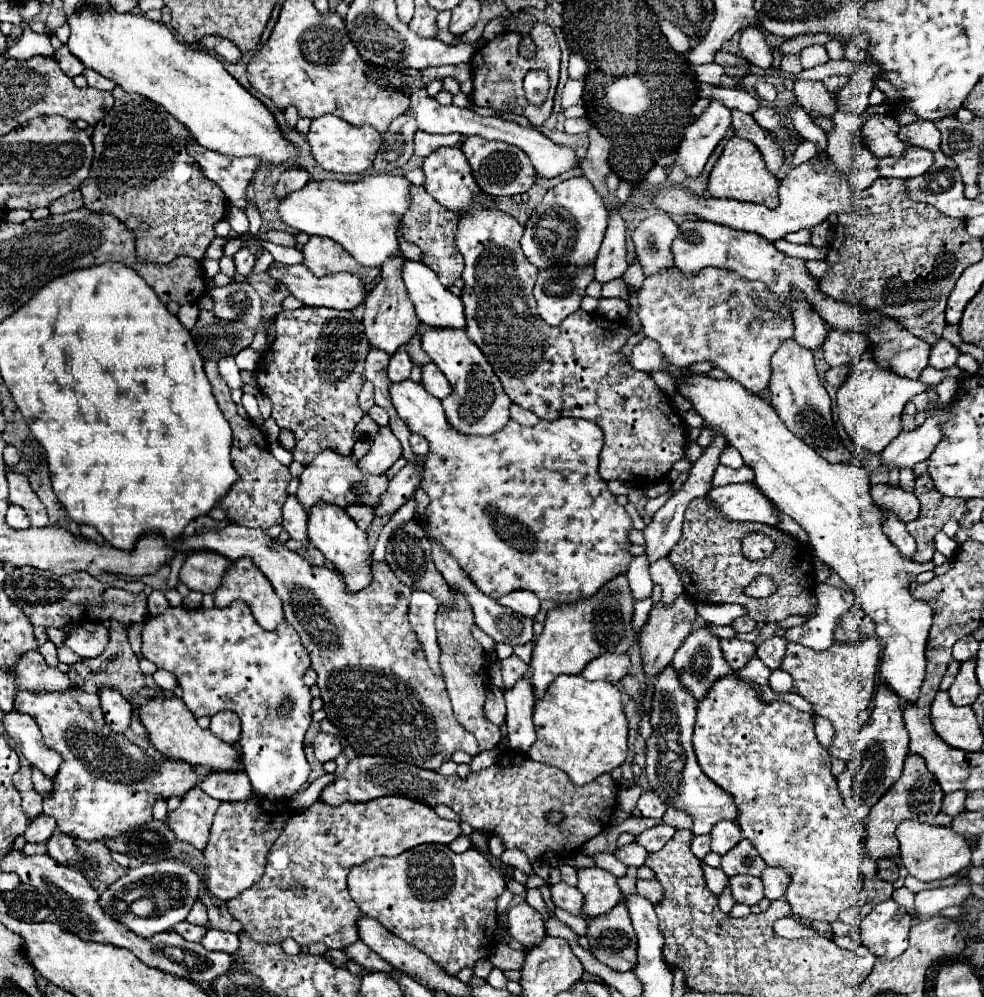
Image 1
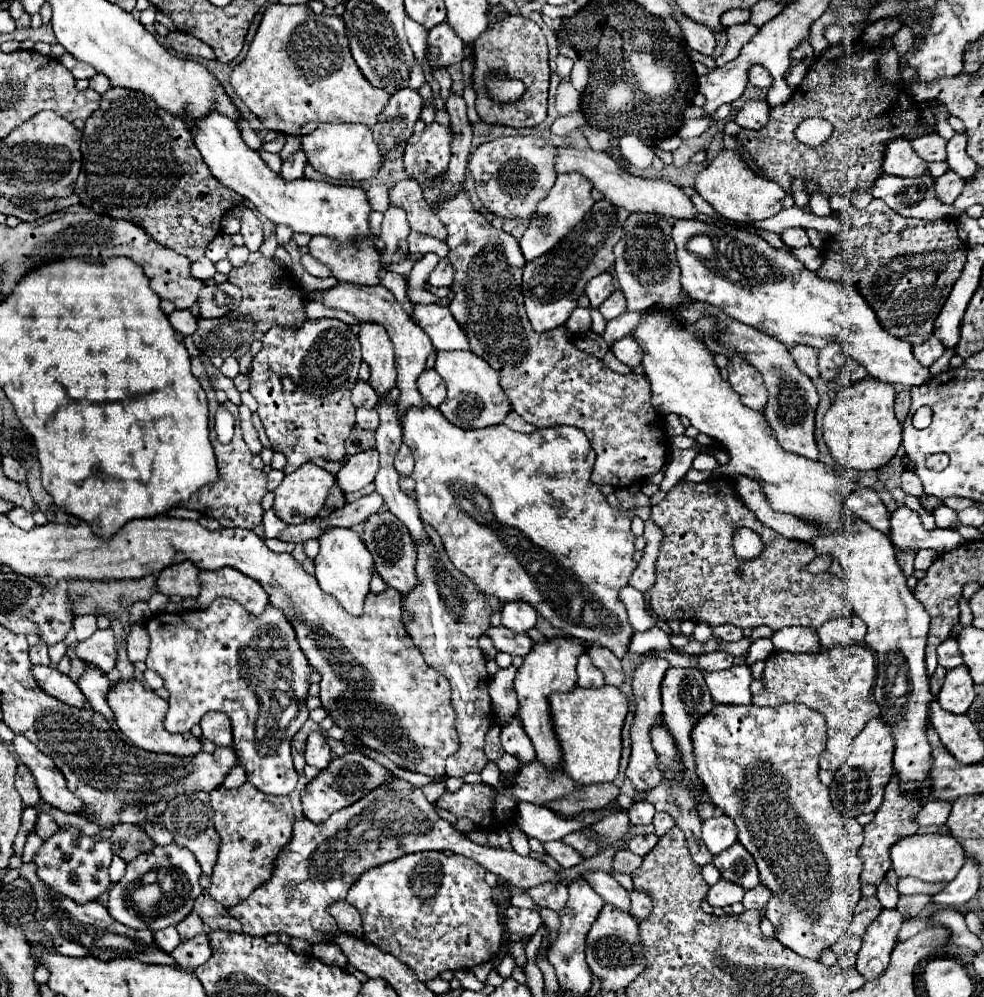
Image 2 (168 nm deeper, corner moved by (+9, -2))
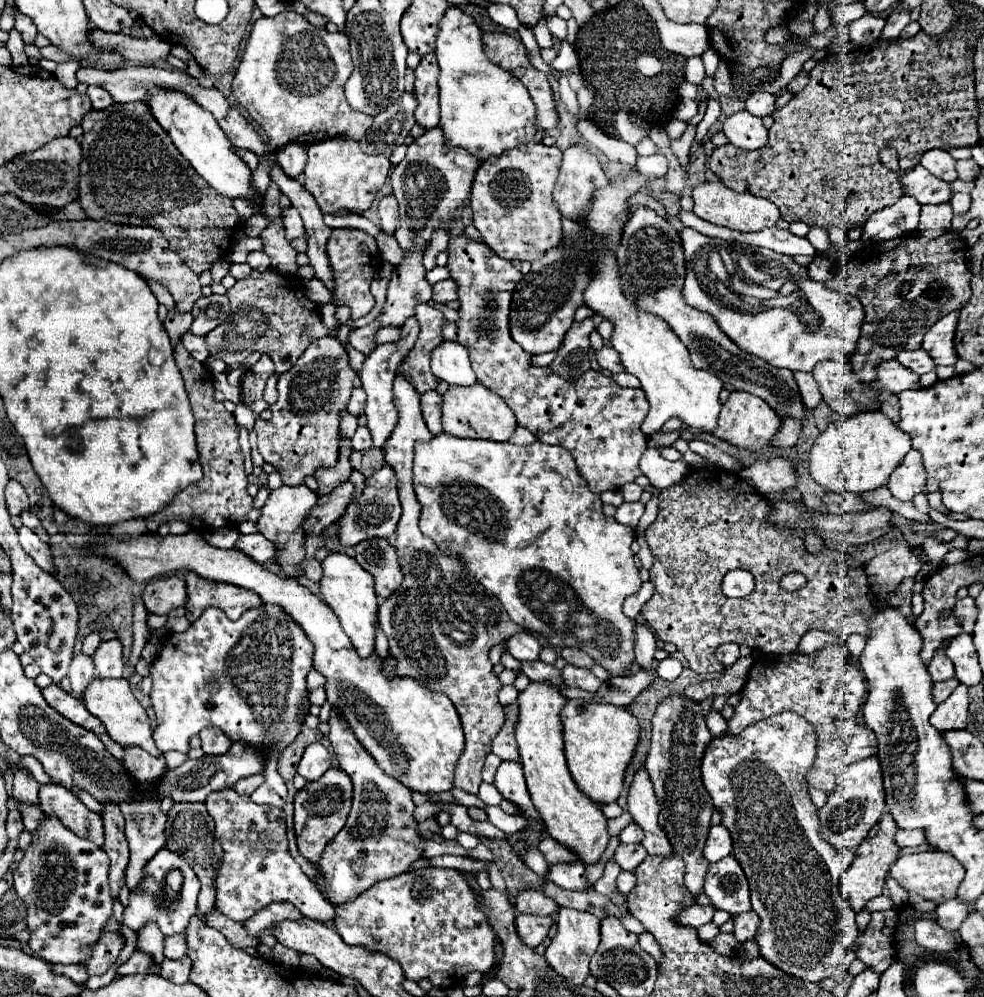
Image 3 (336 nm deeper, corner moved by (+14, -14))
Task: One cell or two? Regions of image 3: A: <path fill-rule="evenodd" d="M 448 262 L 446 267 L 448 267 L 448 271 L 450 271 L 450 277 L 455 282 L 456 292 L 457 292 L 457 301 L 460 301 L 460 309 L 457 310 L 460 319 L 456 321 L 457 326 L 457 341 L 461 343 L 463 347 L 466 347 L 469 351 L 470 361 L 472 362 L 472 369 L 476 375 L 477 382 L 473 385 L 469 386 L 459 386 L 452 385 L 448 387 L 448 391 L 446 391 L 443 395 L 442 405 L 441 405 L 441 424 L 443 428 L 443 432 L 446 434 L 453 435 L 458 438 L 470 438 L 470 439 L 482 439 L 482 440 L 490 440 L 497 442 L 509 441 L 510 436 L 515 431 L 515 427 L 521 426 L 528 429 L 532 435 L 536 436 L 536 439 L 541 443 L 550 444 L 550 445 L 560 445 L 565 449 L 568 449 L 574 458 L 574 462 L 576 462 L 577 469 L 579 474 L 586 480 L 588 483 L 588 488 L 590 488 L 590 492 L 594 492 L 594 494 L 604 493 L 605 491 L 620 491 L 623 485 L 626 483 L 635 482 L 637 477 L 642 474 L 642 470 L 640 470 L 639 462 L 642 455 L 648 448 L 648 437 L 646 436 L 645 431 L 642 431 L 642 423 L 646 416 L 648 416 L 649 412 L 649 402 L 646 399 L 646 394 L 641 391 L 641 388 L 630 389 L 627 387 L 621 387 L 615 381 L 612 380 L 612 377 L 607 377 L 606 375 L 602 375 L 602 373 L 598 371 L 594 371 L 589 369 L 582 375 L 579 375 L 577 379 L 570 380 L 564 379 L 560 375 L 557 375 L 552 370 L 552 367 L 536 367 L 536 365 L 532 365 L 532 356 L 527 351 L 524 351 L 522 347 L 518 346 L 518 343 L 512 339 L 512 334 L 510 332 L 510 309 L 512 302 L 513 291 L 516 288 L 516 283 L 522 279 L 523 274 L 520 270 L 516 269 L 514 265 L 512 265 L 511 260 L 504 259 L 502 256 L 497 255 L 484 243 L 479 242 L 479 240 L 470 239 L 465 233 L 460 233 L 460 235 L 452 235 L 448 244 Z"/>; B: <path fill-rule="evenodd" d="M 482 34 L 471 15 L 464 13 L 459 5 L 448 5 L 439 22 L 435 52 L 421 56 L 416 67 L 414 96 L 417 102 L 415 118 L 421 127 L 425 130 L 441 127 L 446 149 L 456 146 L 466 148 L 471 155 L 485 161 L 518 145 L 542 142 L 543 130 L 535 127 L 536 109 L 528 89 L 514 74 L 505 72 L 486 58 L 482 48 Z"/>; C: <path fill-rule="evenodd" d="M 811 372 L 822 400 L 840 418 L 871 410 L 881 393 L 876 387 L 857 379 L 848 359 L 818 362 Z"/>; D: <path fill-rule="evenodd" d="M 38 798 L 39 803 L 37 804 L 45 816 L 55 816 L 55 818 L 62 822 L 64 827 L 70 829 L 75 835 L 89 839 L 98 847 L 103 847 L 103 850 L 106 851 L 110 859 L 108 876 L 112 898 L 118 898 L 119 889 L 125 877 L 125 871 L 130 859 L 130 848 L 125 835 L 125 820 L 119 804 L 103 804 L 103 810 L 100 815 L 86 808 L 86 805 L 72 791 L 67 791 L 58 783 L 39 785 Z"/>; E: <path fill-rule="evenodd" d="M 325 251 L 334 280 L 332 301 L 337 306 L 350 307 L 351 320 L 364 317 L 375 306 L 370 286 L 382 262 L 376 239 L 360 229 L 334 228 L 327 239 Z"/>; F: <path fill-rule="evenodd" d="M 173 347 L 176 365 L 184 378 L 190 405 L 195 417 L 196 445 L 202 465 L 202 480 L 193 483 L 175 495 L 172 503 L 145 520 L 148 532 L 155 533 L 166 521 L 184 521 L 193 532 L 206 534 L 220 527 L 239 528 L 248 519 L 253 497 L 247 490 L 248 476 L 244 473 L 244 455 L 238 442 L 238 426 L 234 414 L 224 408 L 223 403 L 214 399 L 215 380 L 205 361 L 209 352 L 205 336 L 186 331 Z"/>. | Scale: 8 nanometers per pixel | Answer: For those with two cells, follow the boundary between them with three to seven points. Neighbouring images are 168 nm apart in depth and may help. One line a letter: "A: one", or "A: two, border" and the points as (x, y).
A: two, border (477, 381), (479, 380), (501, 398), (513, 413), (517, 425)
B: two, border (435, 52), (439, 71), (437, 77), (439, 125)
C: one
D: two, border (101, 815), (104, 832), (103, 846)
E: one
F: two, border (181, 341), (181, 344), (196, 360), (204, 363)

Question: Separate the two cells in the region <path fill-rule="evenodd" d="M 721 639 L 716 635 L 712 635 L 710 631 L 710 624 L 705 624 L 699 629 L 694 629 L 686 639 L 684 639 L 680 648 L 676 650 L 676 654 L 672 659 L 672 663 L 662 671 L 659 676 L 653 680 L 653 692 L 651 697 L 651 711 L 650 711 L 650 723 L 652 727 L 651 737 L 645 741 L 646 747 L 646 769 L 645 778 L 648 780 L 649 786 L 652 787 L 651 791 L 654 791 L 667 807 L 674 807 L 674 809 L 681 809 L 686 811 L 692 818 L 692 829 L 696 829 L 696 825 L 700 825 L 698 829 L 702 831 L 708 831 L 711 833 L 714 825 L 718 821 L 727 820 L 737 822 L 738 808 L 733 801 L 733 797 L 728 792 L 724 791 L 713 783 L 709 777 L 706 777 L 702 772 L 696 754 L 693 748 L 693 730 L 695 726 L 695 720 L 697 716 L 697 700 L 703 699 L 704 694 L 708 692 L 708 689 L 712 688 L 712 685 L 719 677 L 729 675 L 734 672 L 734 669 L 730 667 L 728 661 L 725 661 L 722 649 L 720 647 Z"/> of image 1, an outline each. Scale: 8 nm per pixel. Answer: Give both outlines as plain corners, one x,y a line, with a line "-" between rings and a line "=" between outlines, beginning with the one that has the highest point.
705,624
699,629
694,629
686,639
684,639
680,648
676,650
676,654
672,659
673,669
676,669
677,676
680,678
681,685
684,685
689,692
692,693
695,700
703,699
704,694
719,677
729,675
734,672
728,661
725,661
722,649
720,647
721,639
716,635
712,635
710,624
=
670,664
662,671
659,676
653,680
653,692
651,697
651,711
650,711
650,723
652,727
651,737
645,741
646,747
646,769
645,778
648,780
649,786
652,787
651,791
654,791
667,807
674,807
674,809
681,809
686,811
692,818
692,829
696,829
696,825
700,825
698,829
702,831
708,831
711,833
714,825
718,821
727,820
737,822
738,808
733,801
733,797
728,792
724,791
713,783
709,777
706,777
702,772
696,754
693,748
693,730
695,726
695,720
697,716
697,700
693,698
689,689
686,689
684,685
681,685
680,678
677,676
676,669
673,669
673,665

